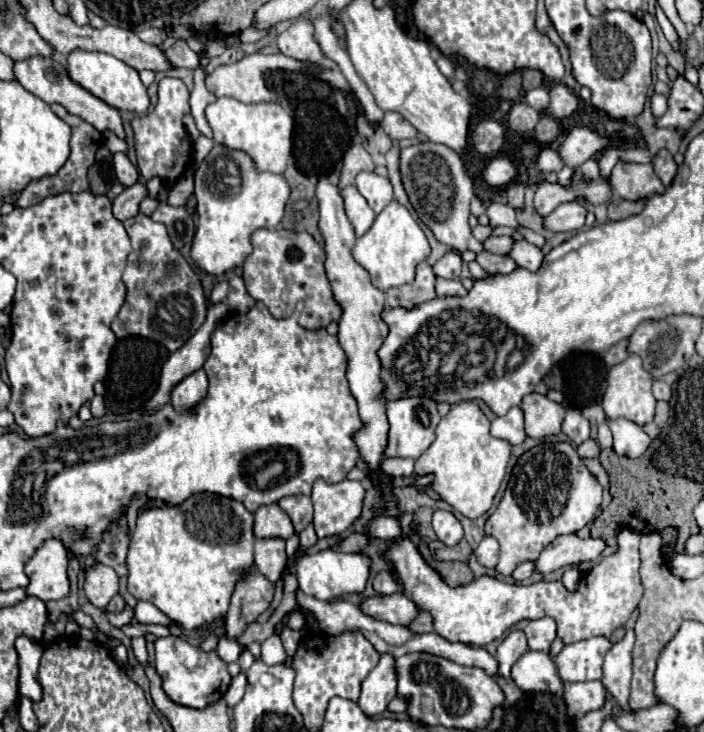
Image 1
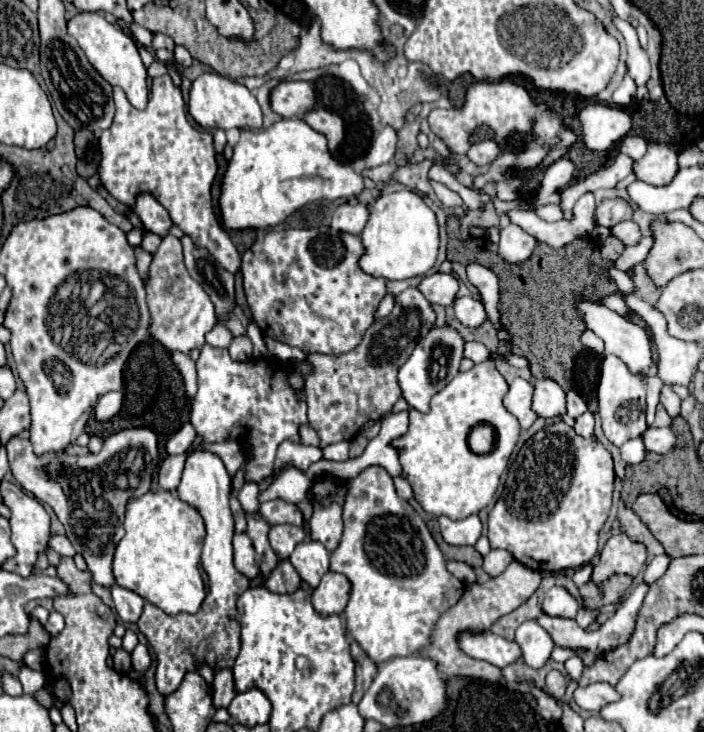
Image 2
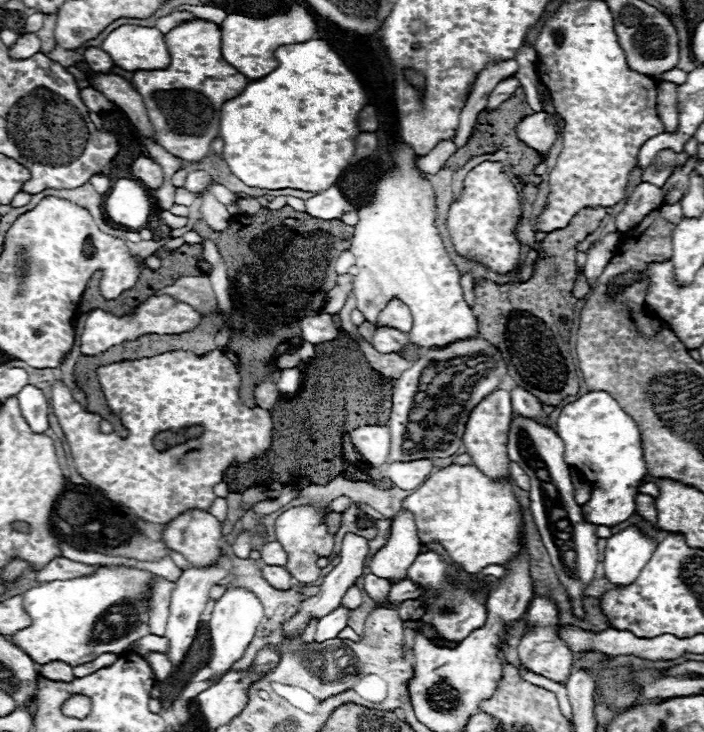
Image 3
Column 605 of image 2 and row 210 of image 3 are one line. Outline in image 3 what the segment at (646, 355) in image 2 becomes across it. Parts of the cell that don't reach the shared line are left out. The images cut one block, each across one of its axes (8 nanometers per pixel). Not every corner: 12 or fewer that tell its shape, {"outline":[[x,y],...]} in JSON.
{"outline":[[338,186],[304,200],[310,216],[340,218],[352,204]]}

